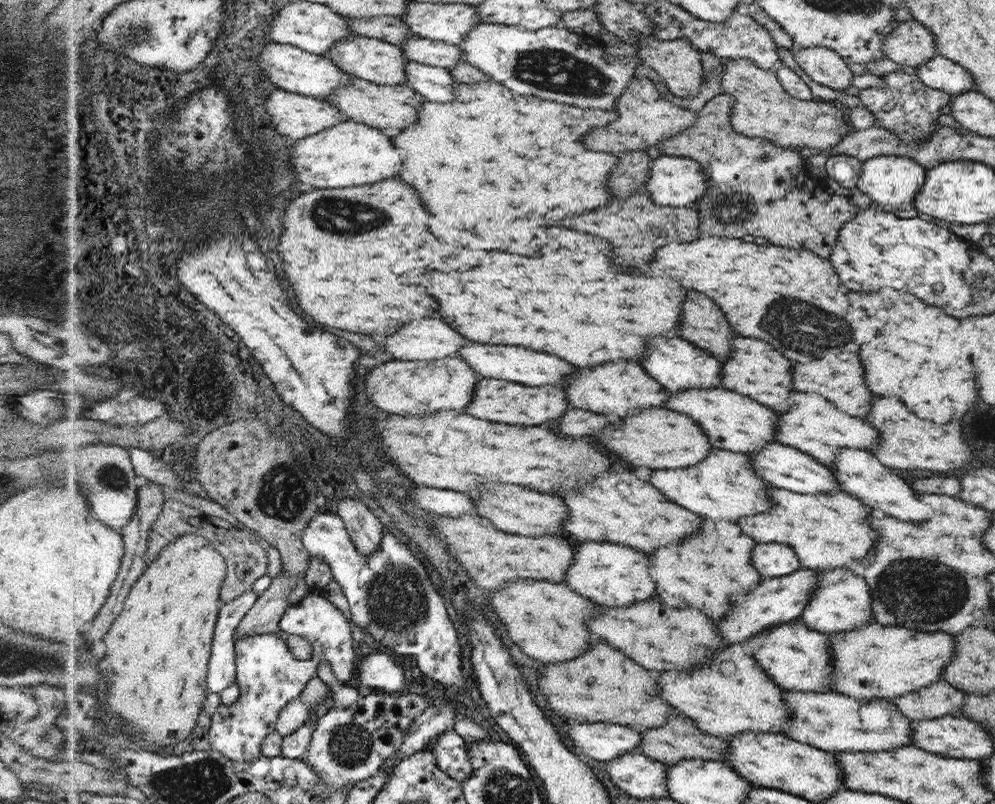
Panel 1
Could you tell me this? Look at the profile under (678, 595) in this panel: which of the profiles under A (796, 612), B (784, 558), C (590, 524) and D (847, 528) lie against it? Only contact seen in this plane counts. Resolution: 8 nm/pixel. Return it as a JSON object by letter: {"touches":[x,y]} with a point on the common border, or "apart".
{"A":{"touches":[735,598]},"B":{"touches":[754,565]},"C":{"touches":[681,540]},"D":{"touches":[745,533]}}

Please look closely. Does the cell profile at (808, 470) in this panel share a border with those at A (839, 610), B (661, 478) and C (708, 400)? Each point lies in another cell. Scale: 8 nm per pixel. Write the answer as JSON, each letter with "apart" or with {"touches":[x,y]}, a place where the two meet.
{"A":"apart","B":{"touches":[757,473]},"C":{"touches":[761,447]}}

